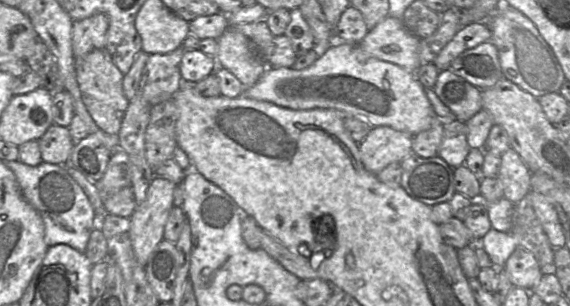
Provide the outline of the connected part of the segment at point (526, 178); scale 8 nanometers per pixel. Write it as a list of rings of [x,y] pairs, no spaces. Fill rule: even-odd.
[[[511,147],[501,155],[498,180],[502,184],[504,198],[514,205],[531,191],[531,174],[528,166]]]

